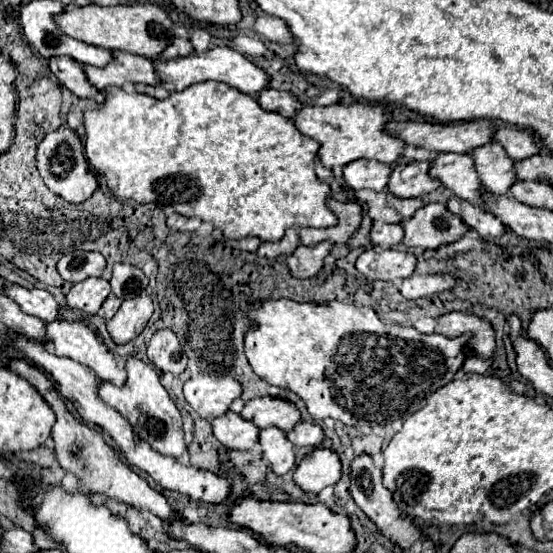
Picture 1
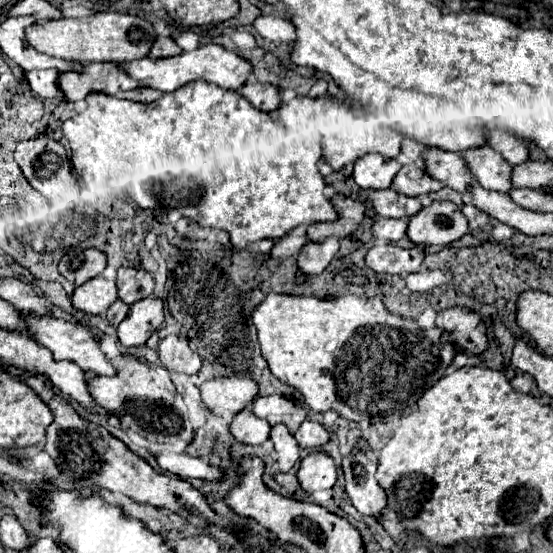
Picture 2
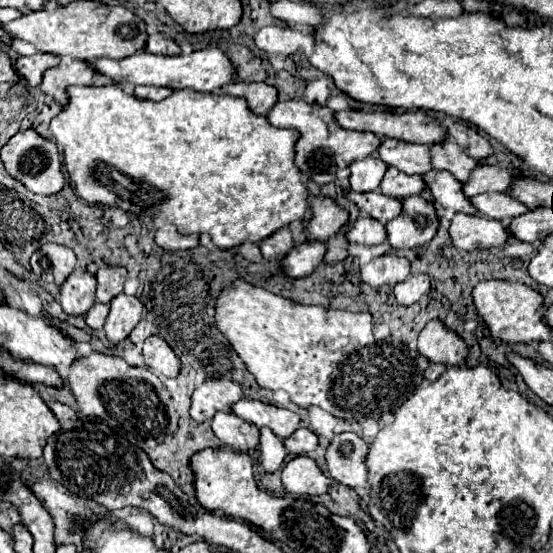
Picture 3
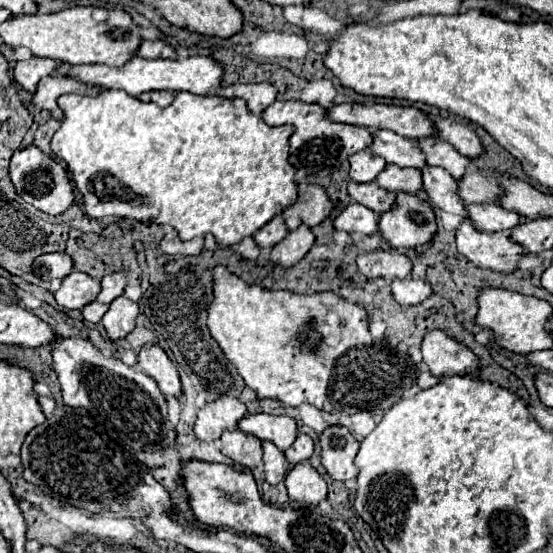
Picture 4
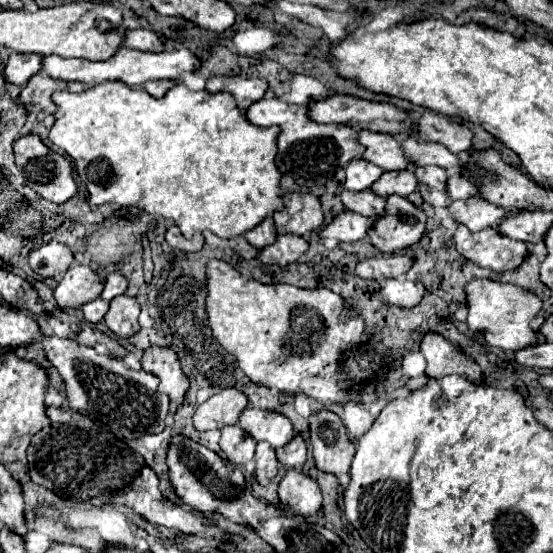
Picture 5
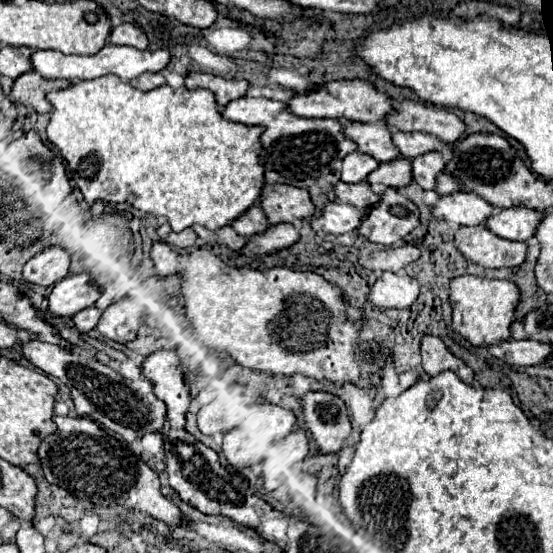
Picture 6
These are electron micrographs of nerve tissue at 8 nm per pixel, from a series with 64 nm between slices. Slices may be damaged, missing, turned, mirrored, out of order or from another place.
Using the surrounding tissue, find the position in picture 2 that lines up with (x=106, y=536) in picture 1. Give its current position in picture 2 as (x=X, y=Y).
(x=104, y=523)

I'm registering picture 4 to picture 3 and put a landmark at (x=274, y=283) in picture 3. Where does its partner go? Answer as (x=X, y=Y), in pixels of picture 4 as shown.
(x=272, y=278)

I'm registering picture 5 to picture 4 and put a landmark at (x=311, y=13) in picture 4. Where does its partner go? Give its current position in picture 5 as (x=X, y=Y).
(x=306, y=7)

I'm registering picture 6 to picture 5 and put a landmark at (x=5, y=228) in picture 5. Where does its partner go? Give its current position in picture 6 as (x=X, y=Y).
(x=7, y=239)

